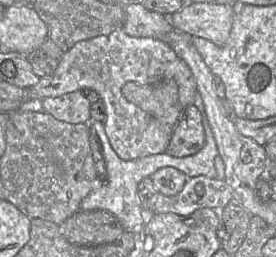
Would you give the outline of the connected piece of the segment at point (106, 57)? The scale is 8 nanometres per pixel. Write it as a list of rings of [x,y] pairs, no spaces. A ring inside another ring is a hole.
[[[122,28],[109,35],[77,42],[65,51],[54,73],[28,88],[27,100],[58,97],[81,89],[95,90],[106,109],[105,132],[116,154],[123,160],[134,160],[166,152],[173,127],[162,124],[123,95],[127,85],[148,85],[165,79],[177,82],[179,103],[184,110],[193,104],[197,93],[195,79],[187,64],[165,42],[150,37],[132,37]]]

